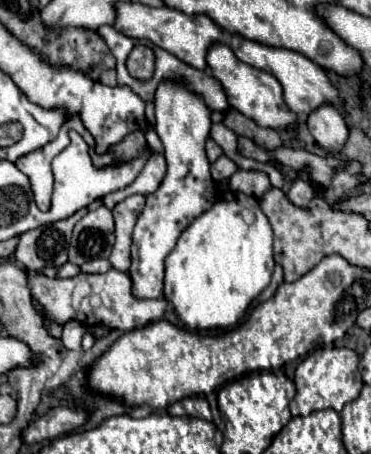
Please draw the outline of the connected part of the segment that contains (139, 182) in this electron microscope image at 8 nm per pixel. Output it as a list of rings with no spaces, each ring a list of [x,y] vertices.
[[[155,151],[149,157],[149,161],[143,167],[143,171],[137,175],[137,179],[131,185],[127,185],[127,187],[123,187],[123,189],[119,189],[119,191],[109,193],[107,197],[103,197],[103,203],[105,203],[105,207],[113,209],[119,201],[123,201],[129,195],[135,195],[135,193],[149,195],[149,193],[153,193],[159,187],[159,183],[163,181],[163,177],[165,177],[165,157]]]

